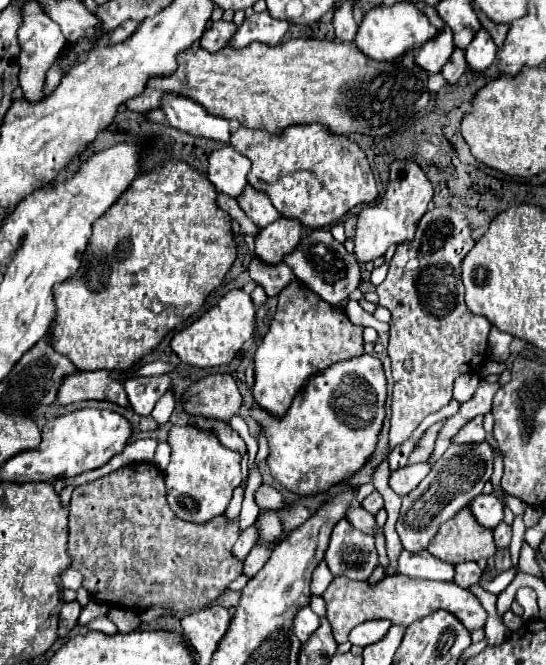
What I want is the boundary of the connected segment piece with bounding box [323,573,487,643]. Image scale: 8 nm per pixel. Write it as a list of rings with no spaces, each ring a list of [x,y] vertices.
[[[343,575],[333,577],[329,587],[323,593],[325,605],[327,605],[327,619],[333,627],[333,635],[337,643],[345,643],[349,631],[369,619],[387,619],[393,625],[411,625],[413,621],[431,615],[437,609],[447,609],[453,615],[461,619],[461,623],[469,629],[483,629],[487,621],[487,611],[479,603],[479,599],[469,593],[467,589],[461,589],[455,583],[439,583],[439,581],[427,581],[427,579],[411,579],[407,575],[385,575],[379,583],[371,585],[369,581],[353,581]]]

